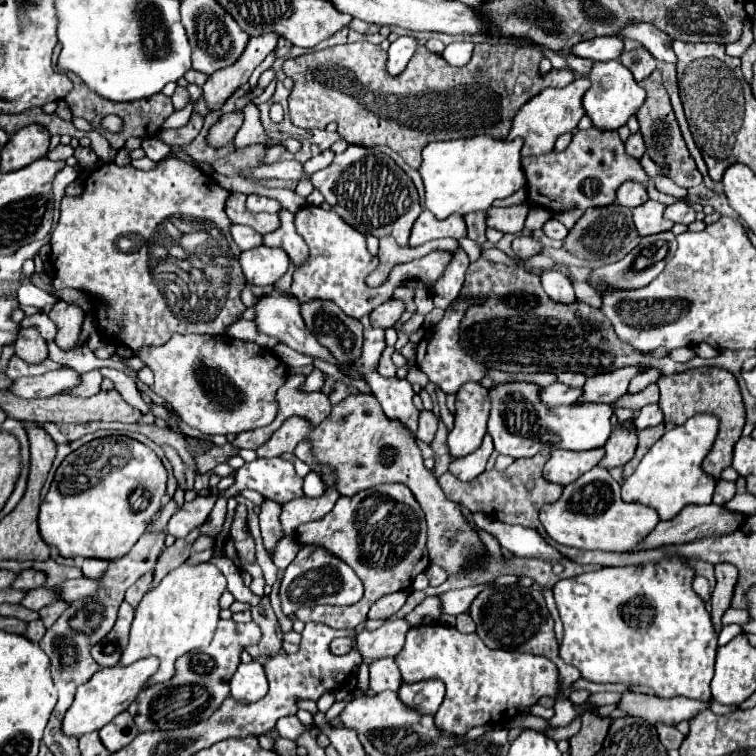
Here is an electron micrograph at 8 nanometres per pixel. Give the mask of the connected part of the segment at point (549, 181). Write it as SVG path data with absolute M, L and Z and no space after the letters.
M578 130L572 136L572 142L562 152L550 152L540 156L522 158L522 170L526 172L526 188L528 198L518 206L508 208L490 208L486 224L500 232L522 232L524 220L532 206L542 206L550 212L566 212L566 210L586 210L594 206L608 206L616 198L616 190L626 180L638 180L640 184L648 182L648 176L638 160L626 154L624 144L618 132L602 132L602 130Z

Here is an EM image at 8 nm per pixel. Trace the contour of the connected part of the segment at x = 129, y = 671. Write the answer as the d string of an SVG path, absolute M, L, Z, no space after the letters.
M144 658L130 666L114 666L114 668L102 668L98 670L86 684L82 684L76 692L74 704L68 708L68 712L62 718L62 734L80 738L88 732L96 732L104 728L114 716L128 710L130 702L138 696L146 680L158 670L156 658Z

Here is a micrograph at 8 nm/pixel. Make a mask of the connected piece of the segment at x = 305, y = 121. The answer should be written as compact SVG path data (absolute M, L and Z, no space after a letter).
M370 42L342 44L318 52L308 52L284 64L284 72L294 80L290 94L290 120L298 128L320 128L324 130L330 122L338 124L338 134L348 144L378 146L386 144L398 152L412 168L420 168L422 150L426 144L436 140L468 138L478 134L490 134L494 138L506 138L518 110L544 88L564 88L574 82L572 70L550 70L546 76L538 74L542 60L540 50L534 46L518 48L514 44L484 42L474 46L472 60L466 66L450 66L442 56L432 54L426 46L418 46L410 58L406 70L400 76L390 76L386 68L386 52Z

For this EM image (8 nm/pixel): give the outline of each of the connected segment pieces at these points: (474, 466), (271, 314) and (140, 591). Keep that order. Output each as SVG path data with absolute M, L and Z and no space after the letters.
M486 434L476 452L450 462L450 474L454 474L458 480L474 480L478 474L484 472L484 466L488 462L492 450L494 450L492 448L492 438Z
M272 290L268 296L260 298L256 304L256 324L260 332L280 338L280 342L284 342L286 346L312 358L318 356L336 364L332 354L324 346L320 346L318 340L306 330L300 316L300 304L294 296Z
M152 572L144 574L142 578L138 578L138 582L134 582L134 584L128 588L128 592L126 592L126 602L128 602L132 608L136 608L138 602L142 600L142 596L148 592L148 586L150 586L150 584L152 584Z

